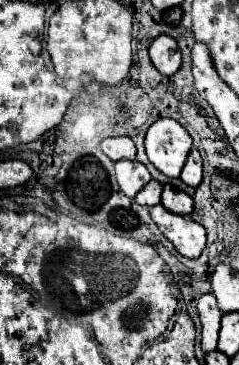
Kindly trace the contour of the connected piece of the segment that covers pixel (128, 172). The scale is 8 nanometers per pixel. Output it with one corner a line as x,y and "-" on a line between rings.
118,160
116,162
116,178
120,184
120,190
128,196
134,198
138,190
142,190
150,182
150,172
144,164
136,160

